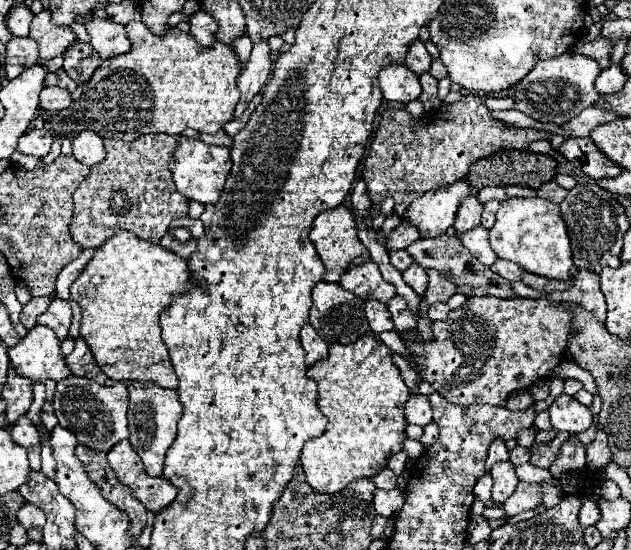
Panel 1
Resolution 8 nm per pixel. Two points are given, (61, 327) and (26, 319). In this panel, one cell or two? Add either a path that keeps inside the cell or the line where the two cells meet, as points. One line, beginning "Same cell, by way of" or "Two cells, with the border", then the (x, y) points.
Two cells, with the border (37, 325), (37, 318), (43, 312), (45, 312), (45, 310), (47, 310), (49, 304), (54, 300), (54, 297)

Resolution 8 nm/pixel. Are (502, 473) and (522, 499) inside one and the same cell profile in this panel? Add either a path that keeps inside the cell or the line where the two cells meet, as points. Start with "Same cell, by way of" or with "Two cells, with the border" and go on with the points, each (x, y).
Two cells, with the border (503, 505), (507, 501), (507, 498), (509, 498), (509, 496), (512, 496), (515, 493), (517, 484), (520, 481)

